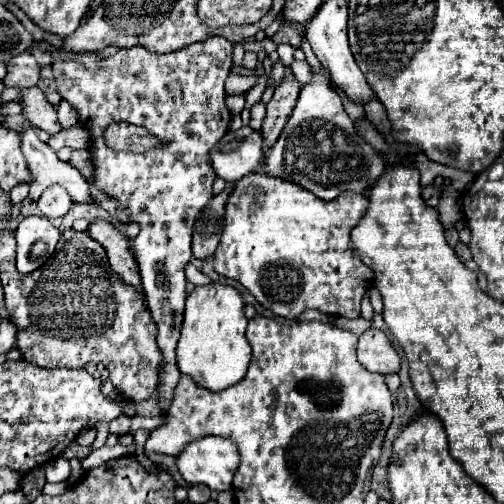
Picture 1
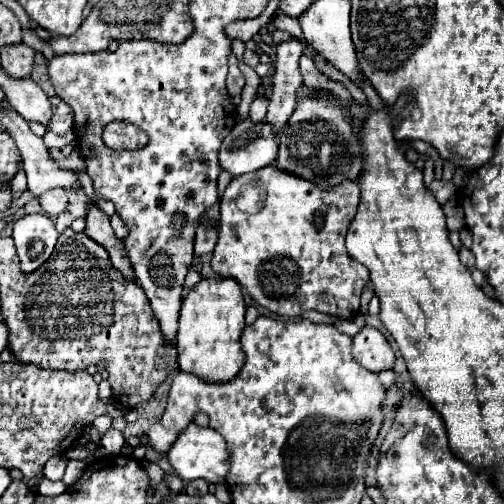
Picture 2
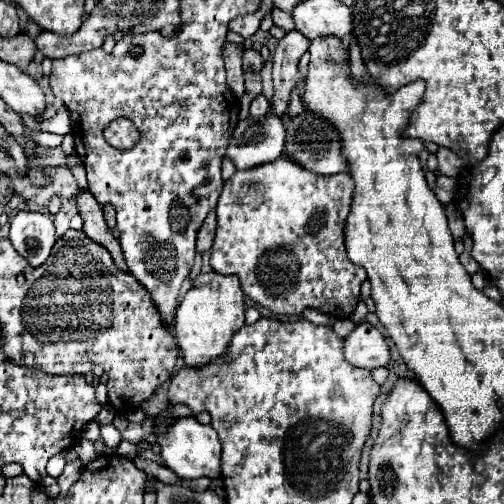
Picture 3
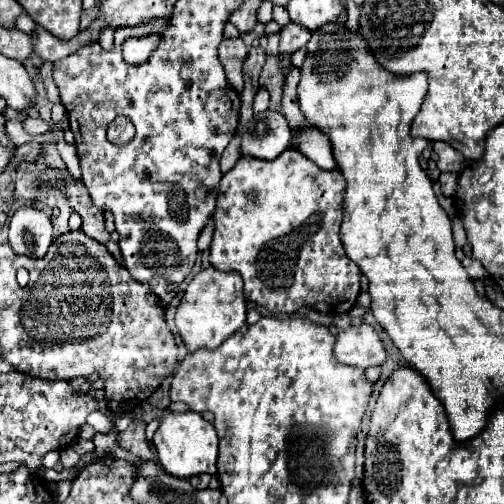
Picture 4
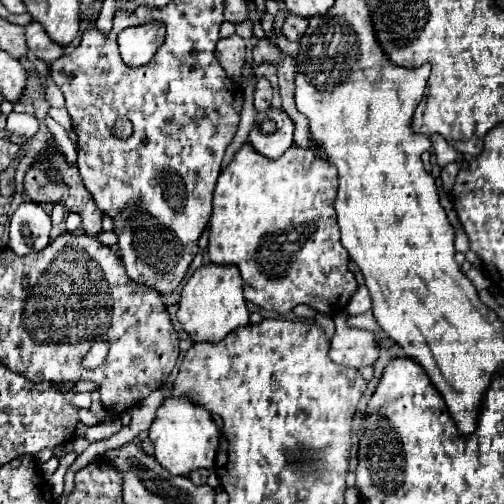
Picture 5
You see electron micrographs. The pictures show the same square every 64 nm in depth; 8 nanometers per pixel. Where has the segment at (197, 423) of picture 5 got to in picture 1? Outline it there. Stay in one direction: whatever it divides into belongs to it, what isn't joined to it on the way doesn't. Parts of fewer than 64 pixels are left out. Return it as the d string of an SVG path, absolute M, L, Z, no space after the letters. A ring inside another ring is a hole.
M220 436L192 440L176 456L176 466L188 484L206 484L212 490L230 490L238 464L236 446Z

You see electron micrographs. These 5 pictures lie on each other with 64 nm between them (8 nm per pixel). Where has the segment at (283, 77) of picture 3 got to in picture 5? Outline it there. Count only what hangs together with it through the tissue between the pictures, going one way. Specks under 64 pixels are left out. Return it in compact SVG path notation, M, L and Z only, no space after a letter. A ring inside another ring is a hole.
M288 12L286 20L284 20L284 24L282 24L282 34L284 34L288 40L298 40L300 36L304 36L306 24L308 24L308 20L304 20L304 16L298 16L298 14Z

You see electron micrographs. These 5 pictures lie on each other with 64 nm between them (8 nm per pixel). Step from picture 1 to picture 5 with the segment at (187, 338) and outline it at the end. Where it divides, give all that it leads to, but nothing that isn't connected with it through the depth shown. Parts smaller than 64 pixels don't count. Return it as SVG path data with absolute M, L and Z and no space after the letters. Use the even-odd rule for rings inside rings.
M202 264L182 288L178 320L194 342L218 342L234 328L248 326L250 312L242 296L242 276L238 268L234 264Z

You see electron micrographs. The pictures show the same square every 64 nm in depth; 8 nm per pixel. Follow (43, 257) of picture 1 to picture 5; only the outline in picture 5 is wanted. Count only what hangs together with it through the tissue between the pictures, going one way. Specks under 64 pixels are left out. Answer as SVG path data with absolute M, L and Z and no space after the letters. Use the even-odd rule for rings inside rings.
M22 202L10 218L8 246L18 256L42 250L50 242L50 216L36 202Z

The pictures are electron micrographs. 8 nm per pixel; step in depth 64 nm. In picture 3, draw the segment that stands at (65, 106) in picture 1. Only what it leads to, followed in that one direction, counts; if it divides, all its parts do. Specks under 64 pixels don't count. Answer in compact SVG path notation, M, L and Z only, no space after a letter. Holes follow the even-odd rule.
M60 108L60 114L56 114L54 118L50 120L42 120L38 122L38 130L42 132L54 132L54 134L68 134L72 130L70 126L70 114L66 108Z

